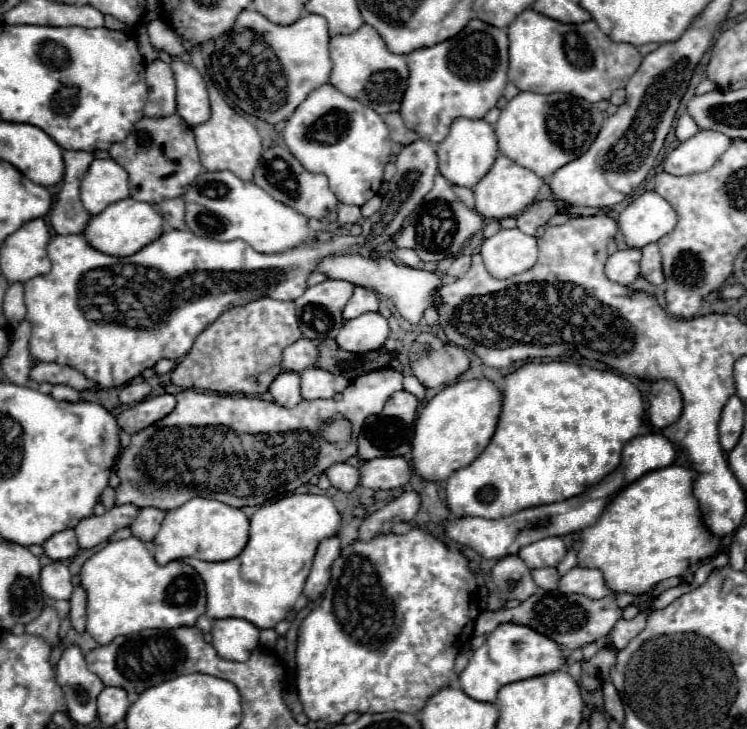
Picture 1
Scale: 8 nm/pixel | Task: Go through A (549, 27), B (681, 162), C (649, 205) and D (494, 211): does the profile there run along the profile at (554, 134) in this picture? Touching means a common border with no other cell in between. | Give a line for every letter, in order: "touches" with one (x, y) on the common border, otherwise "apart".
A: touches (556, 92)
B: apart
C: apart
D: touches (522, 166)

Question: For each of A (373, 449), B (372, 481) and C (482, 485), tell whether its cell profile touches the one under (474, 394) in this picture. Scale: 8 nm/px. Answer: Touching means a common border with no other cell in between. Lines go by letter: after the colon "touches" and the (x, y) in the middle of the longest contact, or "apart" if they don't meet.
A: touches (413, 430)
B: touches (411, 467)
C: touches (490, 439)

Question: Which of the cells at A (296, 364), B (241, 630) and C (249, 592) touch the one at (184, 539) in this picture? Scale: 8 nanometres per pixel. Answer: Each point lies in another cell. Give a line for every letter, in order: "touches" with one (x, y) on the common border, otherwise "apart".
A: apart
B: apart
C: touches (230, 558)

